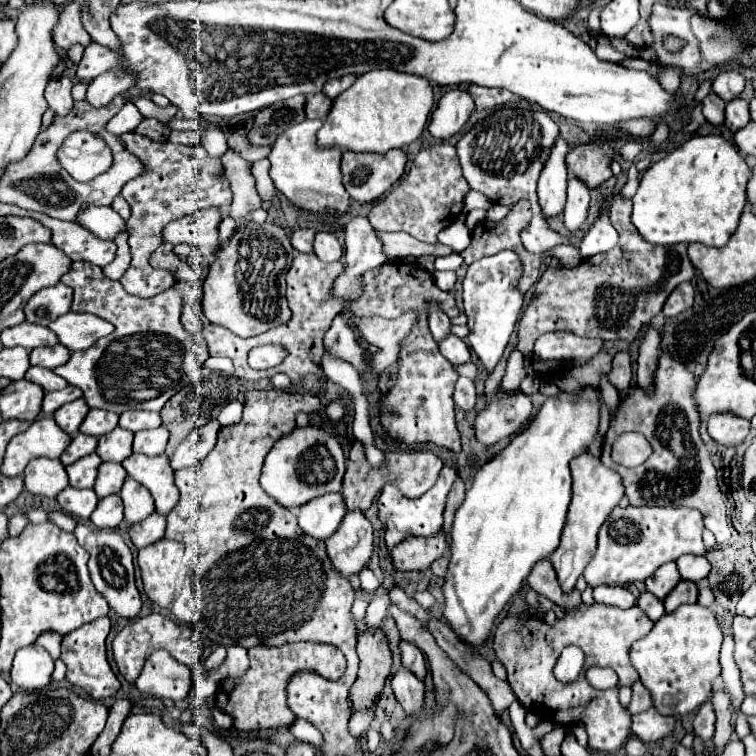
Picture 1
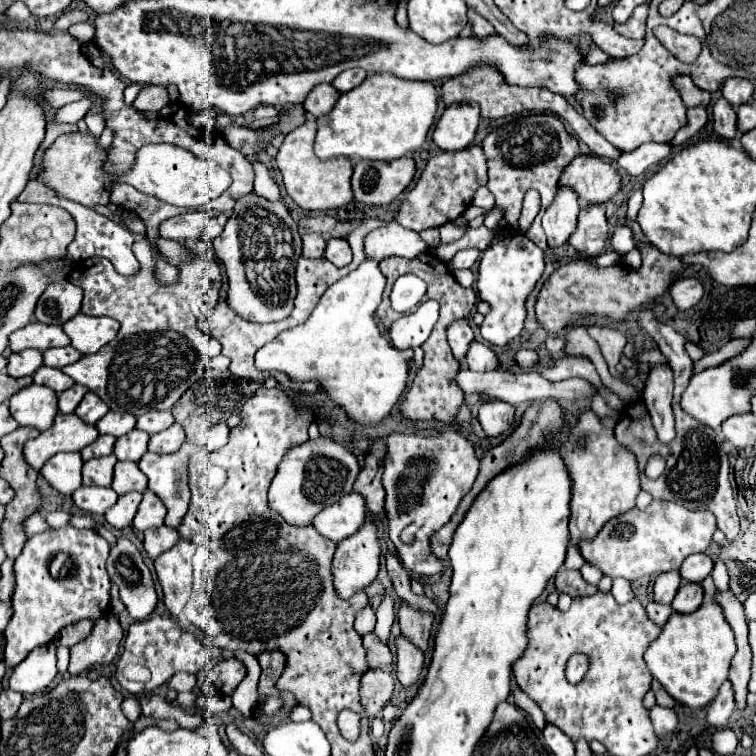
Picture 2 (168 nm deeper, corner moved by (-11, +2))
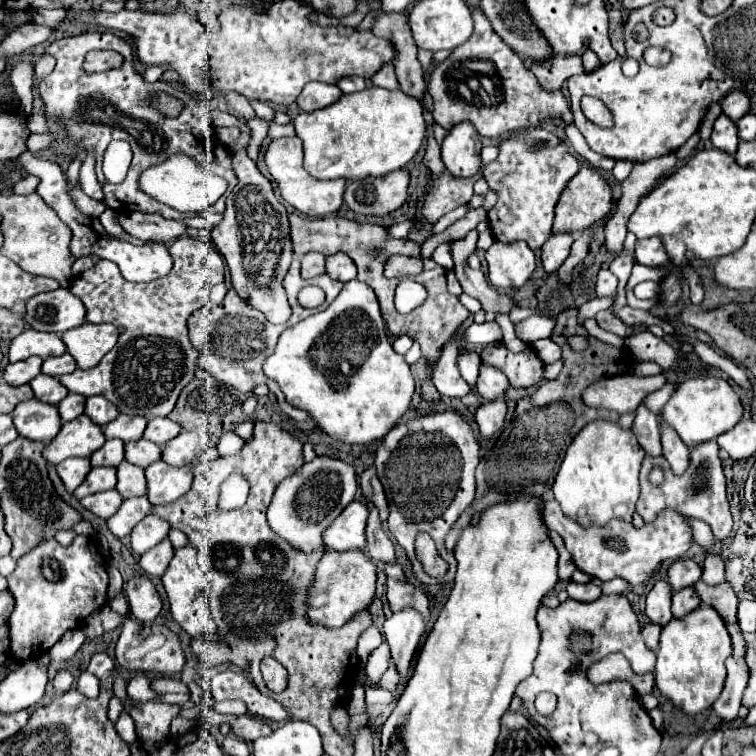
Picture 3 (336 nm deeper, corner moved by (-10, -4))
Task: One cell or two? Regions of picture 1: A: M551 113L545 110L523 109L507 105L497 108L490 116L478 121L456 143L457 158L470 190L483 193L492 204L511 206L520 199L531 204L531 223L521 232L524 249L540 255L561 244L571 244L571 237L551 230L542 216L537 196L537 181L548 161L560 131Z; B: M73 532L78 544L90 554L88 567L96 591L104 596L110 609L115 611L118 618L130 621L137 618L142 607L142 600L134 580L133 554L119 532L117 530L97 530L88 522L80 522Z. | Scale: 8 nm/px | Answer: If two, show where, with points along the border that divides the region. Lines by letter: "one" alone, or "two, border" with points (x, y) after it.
A: one
B: one

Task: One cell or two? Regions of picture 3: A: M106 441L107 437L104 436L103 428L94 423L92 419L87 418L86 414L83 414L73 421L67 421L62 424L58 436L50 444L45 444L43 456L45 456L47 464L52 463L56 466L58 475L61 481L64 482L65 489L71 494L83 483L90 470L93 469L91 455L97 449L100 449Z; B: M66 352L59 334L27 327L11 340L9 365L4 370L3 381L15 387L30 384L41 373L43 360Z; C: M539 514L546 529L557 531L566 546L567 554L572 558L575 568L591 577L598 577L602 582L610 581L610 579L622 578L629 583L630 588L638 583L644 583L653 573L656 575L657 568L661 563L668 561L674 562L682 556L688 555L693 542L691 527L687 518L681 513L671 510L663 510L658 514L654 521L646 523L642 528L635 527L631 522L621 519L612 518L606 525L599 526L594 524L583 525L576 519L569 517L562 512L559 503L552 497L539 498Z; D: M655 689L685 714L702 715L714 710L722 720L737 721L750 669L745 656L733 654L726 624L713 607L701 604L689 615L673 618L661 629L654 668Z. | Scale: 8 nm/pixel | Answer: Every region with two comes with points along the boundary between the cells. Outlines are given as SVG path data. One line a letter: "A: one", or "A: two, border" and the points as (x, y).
A: two, border (90, 458), (70, 456), (55, 465)
B: two, border (43, 359), (33, 355), (9, 363)
C: one
D: two, border (732, 654), (724, 661), (726, 669), (724, 684), (712, 708)

